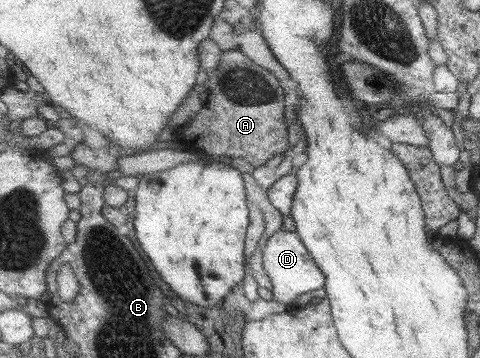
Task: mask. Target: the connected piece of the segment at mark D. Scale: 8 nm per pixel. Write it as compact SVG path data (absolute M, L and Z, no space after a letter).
M283 229L276 231L268 239L263 249L263 265L273 282L272 289L275 299L284 304L292 305L294 300L300 298L302 294L325 288L326 275L313 260L310 251L297 231L291 232Z

